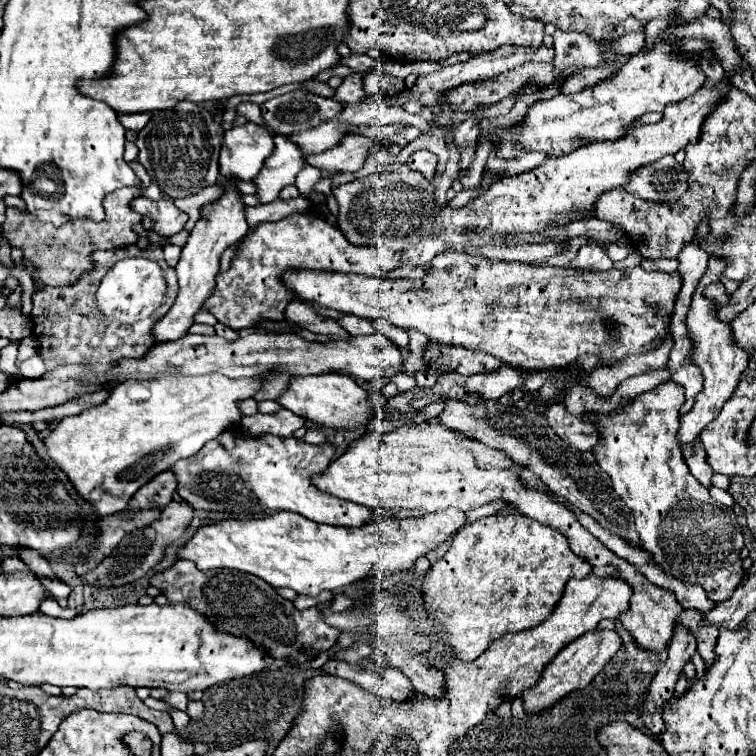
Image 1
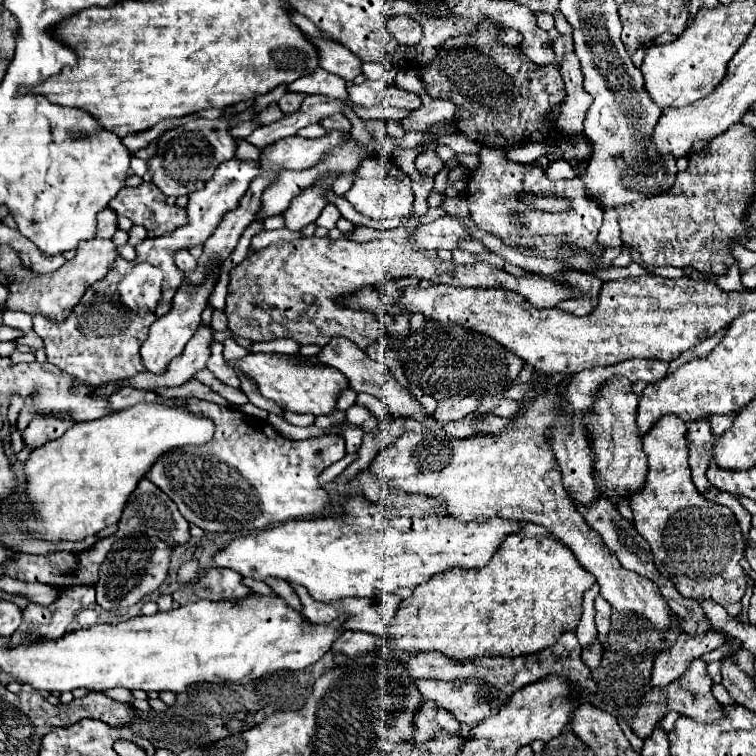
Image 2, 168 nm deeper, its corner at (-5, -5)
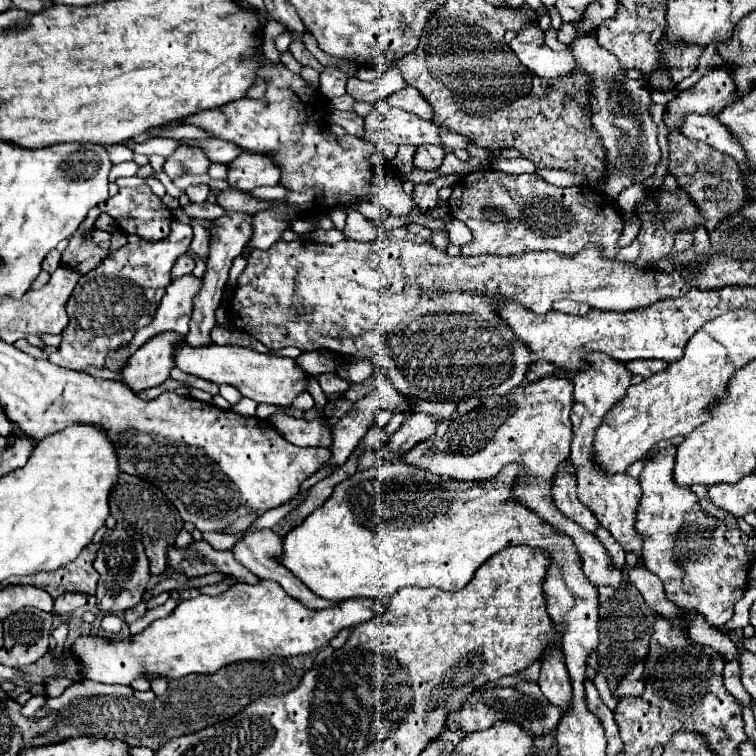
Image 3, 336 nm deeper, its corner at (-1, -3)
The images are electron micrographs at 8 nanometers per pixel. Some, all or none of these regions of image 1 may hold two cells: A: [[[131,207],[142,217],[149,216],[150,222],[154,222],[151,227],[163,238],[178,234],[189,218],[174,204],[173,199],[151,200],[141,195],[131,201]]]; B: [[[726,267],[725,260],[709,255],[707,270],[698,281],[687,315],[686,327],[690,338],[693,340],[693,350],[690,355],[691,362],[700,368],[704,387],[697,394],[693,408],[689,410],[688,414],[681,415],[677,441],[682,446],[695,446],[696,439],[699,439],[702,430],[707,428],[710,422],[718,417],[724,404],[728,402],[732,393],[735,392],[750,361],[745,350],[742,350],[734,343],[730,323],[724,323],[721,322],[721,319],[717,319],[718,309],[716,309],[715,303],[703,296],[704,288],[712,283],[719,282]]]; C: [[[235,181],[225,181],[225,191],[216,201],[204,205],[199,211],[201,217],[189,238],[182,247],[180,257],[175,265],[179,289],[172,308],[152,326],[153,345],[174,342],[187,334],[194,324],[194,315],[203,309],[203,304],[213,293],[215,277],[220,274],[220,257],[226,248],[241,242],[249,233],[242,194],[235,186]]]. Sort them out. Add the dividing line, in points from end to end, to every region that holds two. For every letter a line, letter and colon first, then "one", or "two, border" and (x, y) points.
A: one
B: one
C: one

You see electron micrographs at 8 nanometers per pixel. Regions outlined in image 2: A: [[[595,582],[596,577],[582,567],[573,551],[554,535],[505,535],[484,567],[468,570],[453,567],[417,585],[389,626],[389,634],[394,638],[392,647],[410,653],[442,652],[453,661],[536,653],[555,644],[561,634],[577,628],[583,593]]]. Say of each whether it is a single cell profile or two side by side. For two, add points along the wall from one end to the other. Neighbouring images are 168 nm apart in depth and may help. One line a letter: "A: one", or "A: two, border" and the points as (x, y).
A: one

